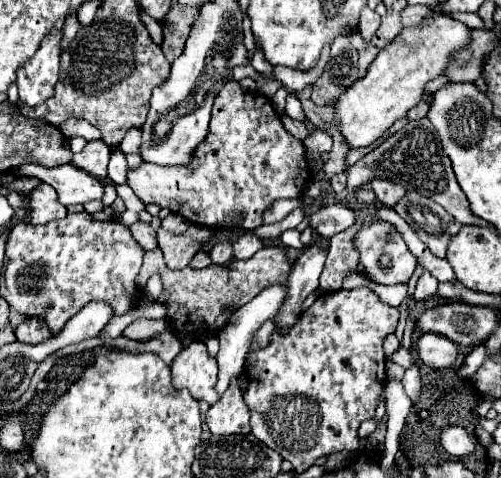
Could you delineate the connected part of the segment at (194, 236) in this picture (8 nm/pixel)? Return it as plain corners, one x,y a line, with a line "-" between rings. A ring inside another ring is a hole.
191,224
189,230
179,236
159,228
157,238
161,242
161,252
165,256
167,268
183,270
189,264
189,258
193,258
193,254
197,250
201,250
203,244
207,244
207,240
211,240
211,236
213,236
213,230
209,230
207,226
201,226
201,224

